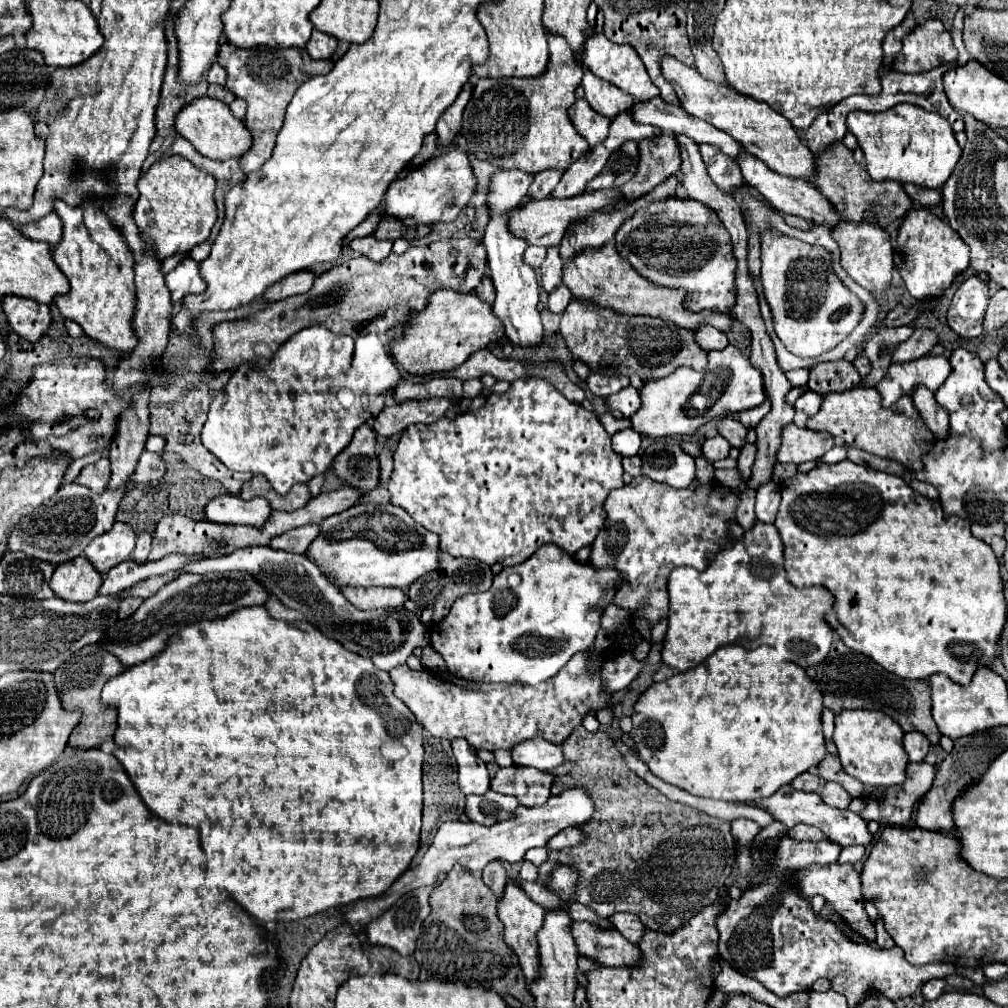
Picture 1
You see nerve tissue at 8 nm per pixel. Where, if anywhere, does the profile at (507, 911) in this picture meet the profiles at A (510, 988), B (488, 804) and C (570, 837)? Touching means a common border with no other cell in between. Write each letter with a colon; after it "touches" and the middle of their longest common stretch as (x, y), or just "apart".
A: touches (507, 944)
B: apart
C: apart

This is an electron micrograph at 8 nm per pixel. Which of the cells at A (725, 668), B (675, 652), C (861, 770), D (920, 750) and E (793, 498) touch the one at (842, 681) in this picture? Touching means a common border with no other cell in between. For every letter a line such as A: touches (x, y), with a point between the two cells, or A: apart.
A: touches (819, 690)
B: touches (827, 654)
C: touches (877, 710)
D: touches (922, 733)
E: touches (877, 663)

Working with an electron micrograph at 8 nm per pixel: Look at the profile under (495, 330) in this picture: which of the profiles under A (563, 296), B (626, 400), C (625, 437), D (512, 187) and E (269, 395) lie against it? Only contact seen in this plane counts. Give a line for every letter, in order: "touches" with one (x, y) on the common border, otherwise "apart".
A: apart
B: apart
C: apart
D: touches (499, 320)
E: touches (390, 356)

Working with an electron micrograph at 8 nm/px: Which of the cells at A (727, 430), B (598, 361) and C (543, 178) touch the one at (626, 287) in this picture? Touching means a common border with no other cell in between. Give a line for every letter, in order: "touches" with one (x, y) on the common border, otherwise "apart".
A: apart
B: touches (605, 307)
C: apart

